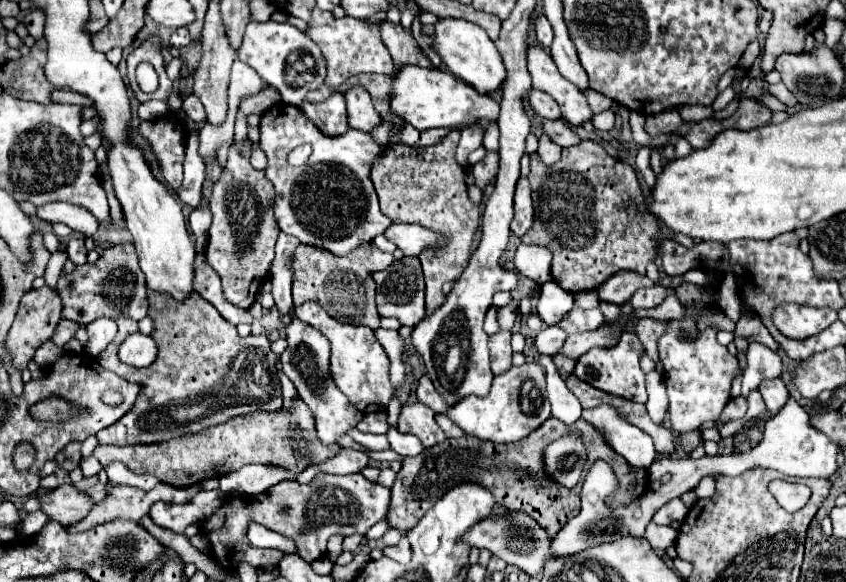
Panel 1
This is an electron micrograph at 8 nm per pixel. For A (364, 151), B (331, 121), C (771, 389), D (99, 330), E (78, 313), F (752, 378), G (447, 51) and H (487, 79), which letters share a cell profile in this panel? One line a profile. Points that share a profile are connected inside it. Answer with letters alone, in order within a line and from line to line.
A
B
C
D
E
F
G H

